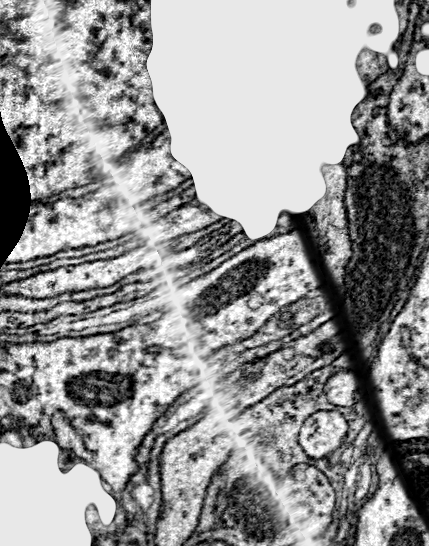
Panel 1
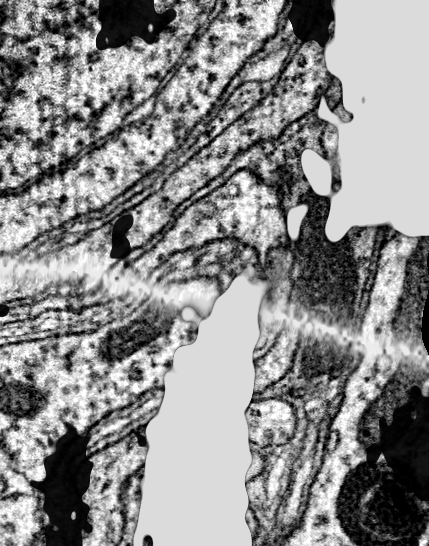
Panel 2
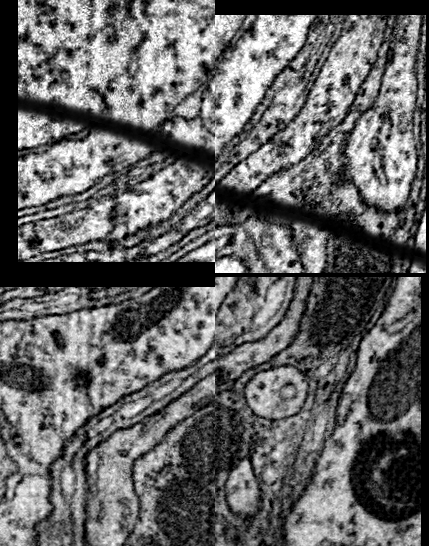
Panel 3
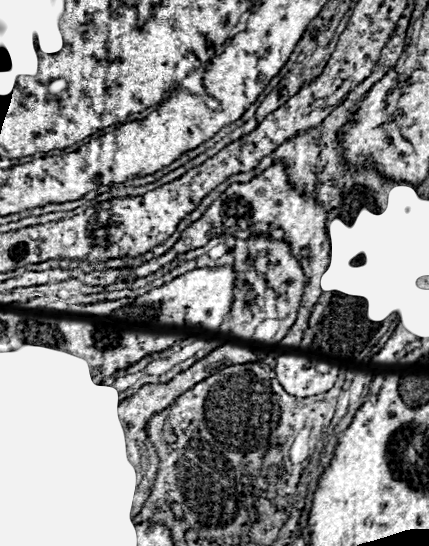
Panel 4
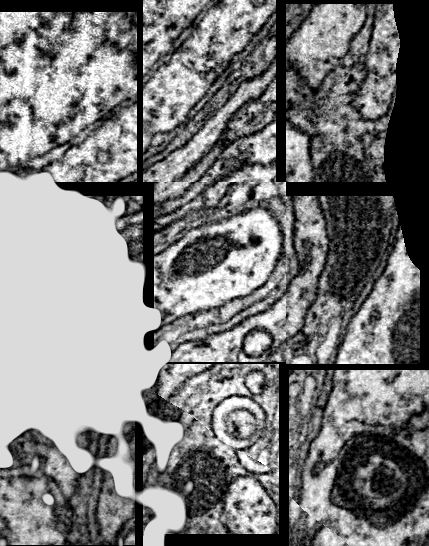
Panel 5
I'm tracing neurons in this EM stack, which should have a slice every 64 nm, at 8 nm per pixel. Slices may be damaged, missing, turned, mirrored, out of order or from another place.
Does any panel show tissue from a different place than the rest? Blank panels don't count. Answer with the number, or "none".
none

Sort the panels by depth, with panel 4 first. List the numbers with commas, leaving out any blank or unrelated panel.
4, 3, 2, 1, 5

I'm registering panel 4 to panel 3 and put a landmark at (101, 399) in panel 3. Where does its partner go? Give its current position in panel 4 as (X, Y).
(128, 355)

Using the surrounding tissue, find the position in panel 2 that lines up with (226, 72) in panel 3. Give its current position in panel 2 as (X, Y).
(198, 54)

